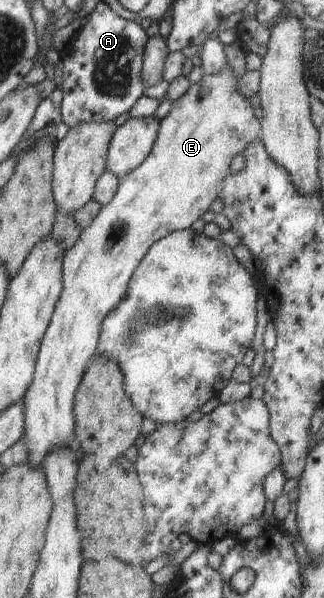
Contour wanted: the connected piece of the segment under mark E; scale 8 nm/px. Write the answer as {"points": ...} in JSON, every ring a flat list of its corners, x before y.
{"points":[[226,63,226,67,222,67,220,73,216,73,216,75,204,75,201,82,190,85,182,97,173,101,169,114,159,121,156,141,154,142,152,151,148,154,148,157,144,159,144,163,138,165,138,167,136,167,134,171,130,171,128,175,119,178,117,191,114,197,110,199,110,203,106,203,106,205,101,207,100,212,92,219,90,225,81,230,80,237,76,239,76,243,65,252,61,265,62,293,60,294,58,303,56,303,50,325,48,325,41,341,33,381,30,383,30,387,28,387,24,396,24,439,22,439,22,441,24,441,24,447,26,451,28,451,28,459,26,462,30,467,41,467,44,457,46,457,56,445,75,447,76,433,74,433,74,429,76,429,76,423,74,423,73,407,78,386,80,385,80,381,82,381,85,369,94,358,100,337,100,329,102,329,102,321,104,321,104,317,124,299,130,278,134,275,136,269,138,269,141,259,148,253,153,243,160,241,160,239,170,235,170,233,174,233,174,231,190,229,192,224,200,219,206,211,210,211,210,206,220,195,220,189,222,189,224,179,226,179,228,173,230,173,230,161,232,161,236,155,243,154,244,149,246,149,250,141,254,141,256,137,260,137,261,125,254,116,254,105,251,104,250,99,246,99,246,97,242,97,242,95,238,93,238,79,240,79,240,76,235,76,232,67]]}

